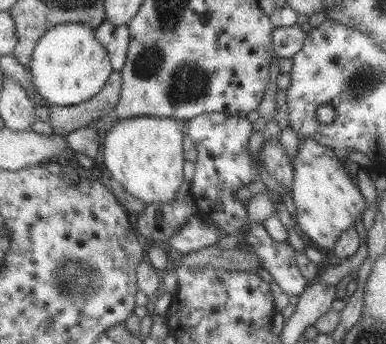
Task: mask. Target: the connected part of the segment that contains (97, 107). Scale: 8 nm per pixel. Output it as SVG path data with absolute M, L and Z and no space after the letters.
M113 71L112 77L108 77L108 85L104 84L90 100L73 106L51 105L49 123L52 133L64 136L66 133L74 132L76 128L91 125L94 119L100 119L104 115L112 116L120 88L121 73Z

